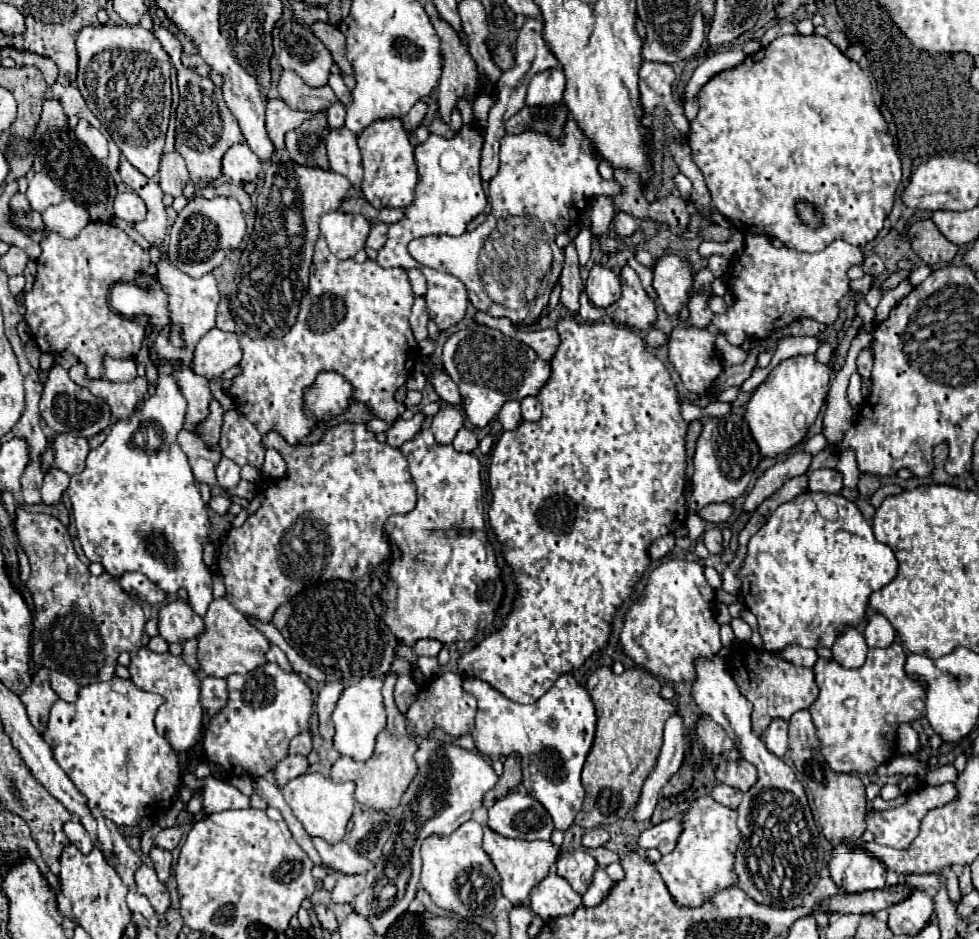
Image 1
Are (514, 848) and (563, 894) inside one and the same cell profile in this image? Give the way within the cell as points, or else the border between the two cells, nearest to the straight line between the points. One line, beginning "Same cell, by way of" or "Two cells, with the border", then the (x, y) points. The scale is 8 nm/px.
Two cells, with the border (528, 903), (530, 893), (534, 890), (534, 887), (537, 887), (542, 882), (542, 879), (545, 879), (549, 875), (549, 872), (553, 870)

